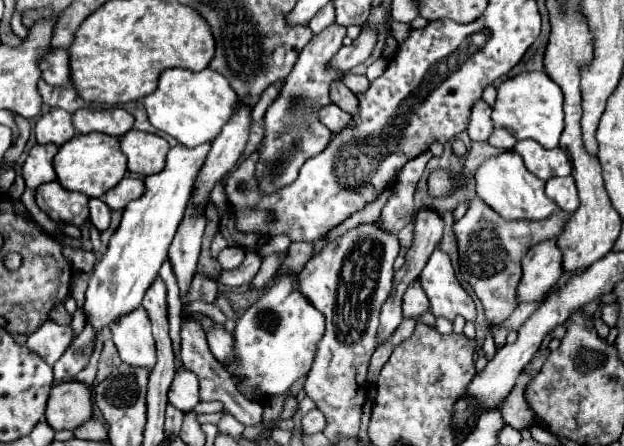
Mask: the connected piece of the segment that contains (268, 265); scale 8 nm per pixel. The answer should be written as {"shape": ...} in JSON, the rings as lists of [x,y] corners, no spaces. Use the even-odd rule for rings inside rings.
{"shape":[[[287,252],[282,254],[273,254],[263,259],[259,272],[250,284],[250,289],[260,290],[266,282],[277,272],[284,261]]]}

